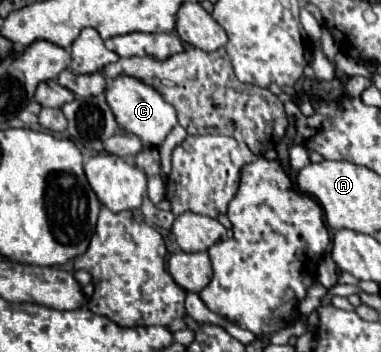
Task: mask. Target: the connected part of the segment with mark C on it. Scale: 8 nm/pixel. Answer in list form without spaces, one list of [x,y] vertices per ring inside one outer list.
[[[119,76],[115,78],[109,86],[107,86],[107,104],[111,106],[117,122],[127,130],[127,132],[133,132],[135,136],[139,136],[143,140],[143,144],[153,144],[153,146],[159,146],[165,136],[171,132],[171,128],[177,124],[177,114],[175,114],[175,108],[171,104],[167,104],[161,94],[143,84],[141,80],[137,78],[129,78],[129,76]]]

